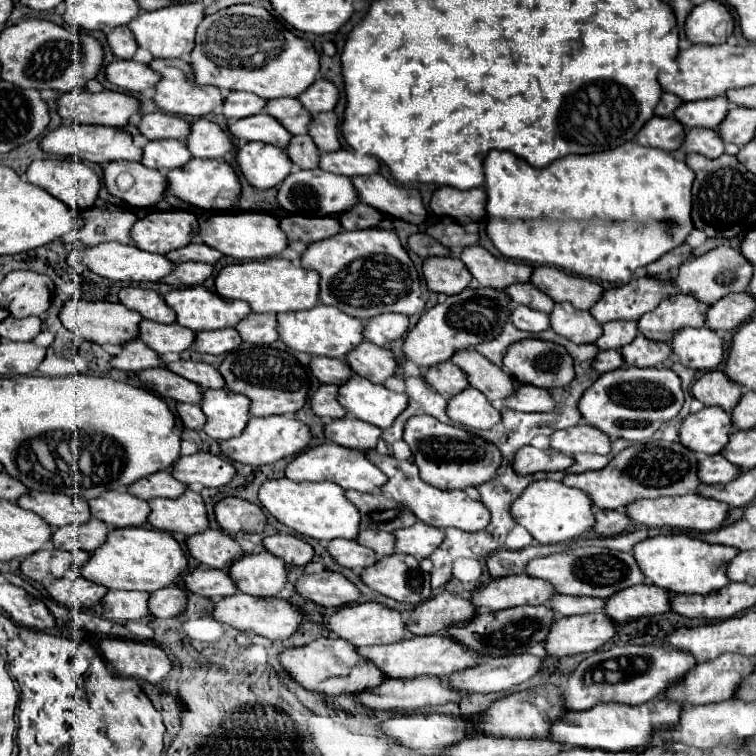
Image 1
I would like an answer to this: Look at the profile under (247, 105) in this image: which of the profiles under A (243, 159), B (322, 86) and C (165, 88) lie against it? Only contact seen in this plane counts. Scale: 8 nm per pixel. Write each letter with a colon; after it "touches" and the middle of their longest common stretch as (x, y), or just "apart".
A: apart
B: apart
C: touches (222, 102)

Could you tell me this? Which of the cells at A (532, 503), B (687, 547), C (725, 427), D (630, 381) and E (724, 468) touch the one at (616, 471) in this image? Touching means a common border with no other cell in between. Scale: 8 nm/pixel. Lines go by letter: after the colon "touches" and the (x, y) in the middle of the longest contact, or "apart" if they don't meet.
A: touches (579, 490)
B: apart
C: touches (687, 448)
D: touches (641, 441)
E: touches (696, 470)

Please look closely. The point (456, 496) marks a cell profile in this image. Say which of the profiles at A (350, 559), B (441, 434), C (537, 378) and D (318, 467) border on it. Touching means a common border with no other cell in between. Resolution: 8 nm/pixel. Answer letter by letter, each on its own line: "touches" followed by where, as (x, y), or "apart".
A: apart
B: touches (432, 484)
C: apart
D: touches (377, 468)

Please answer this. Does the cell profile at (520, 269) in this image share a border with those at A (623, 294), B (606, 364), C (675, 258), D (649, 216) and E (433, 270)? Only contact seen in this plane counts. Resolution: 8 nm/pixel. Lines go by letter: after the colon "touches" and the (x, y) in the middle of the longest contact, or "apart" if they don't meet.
A: apart
B: apart
C: apart
D: touches (519, 261)
E: touches (466, 267)

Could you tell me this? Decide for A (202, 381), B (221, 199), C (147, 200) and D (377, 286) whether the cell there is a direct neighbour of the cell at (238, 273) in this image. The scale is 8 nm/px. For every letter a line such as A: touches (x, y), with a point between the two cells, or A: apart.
A: apart
B: apart
C: apart
D: touches (318, 279)

